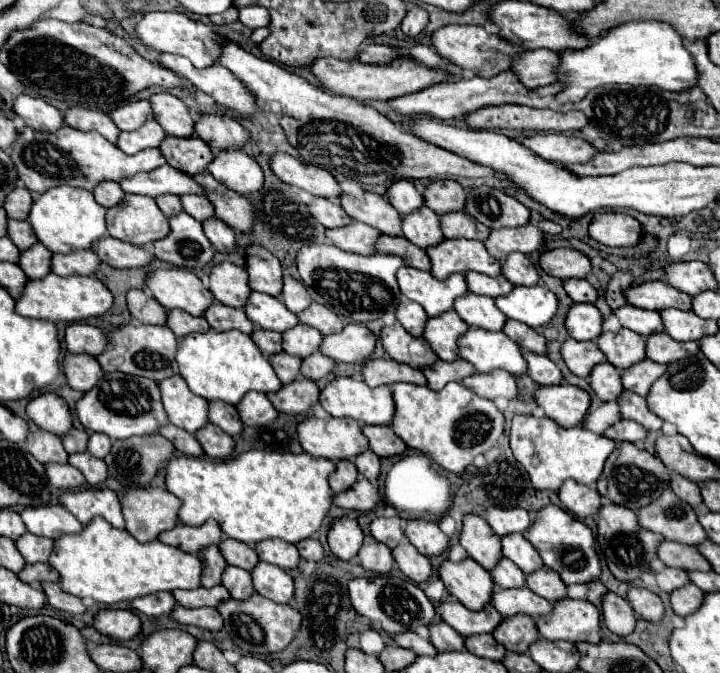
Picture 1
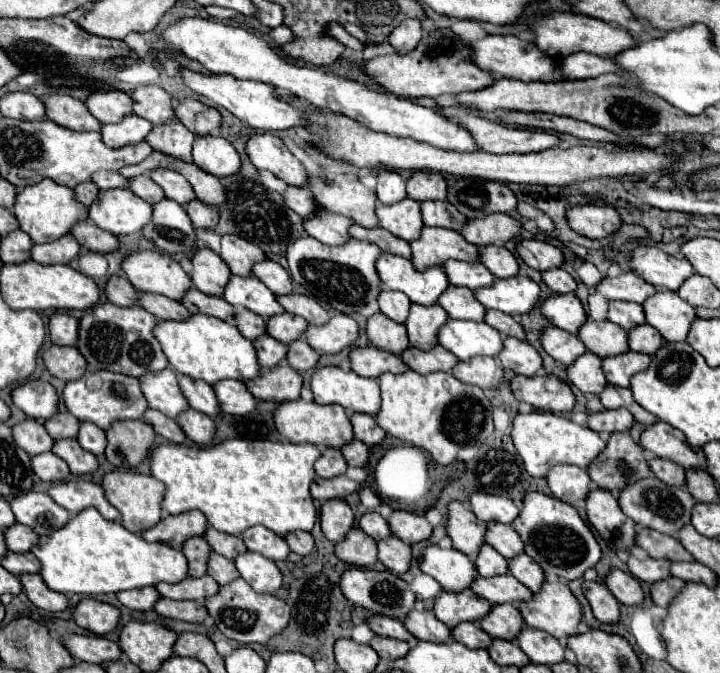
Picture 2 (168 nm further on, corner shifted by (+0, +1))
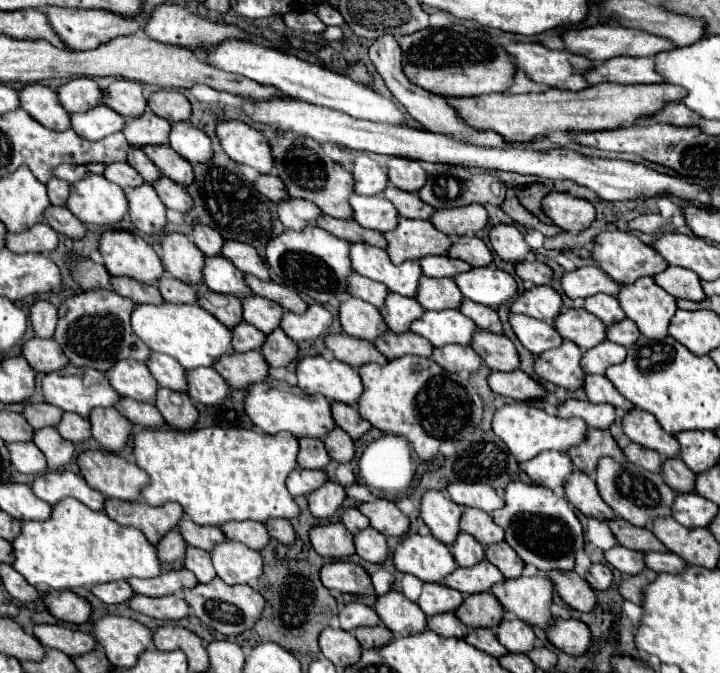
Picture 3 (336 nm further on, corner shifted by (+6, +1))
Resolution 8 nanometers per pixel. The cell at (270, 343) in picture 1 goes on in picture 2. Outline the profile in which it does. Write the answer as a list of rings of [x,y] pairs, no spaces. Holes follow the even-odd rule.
[[[239,310],[233,320],[235,320],[235,326],[241,330],[241,334],[247,336],[249,340],[255,340],[255,338],[267,334],[265,320],[259,314],[253,314],[251,310]]]

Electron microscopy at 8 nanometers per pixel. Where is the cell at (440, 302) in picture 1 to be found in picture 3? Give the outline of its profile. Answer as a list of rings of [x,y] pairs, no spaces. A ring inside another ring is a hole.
[[[361,242],[351,244],[351,264],[357,274],[377,280],[391,292],[409,298],[417,294],[417,286],[423,276],[417,262],[403,262],[401,266],[395,266],[389,262],[389,254],[385,254],[385,250]]]

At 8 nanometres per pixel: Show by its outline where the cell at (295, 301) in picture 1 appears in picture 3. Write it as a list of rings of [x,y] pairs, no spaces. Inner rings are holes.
[[[225,242],[223,246],[223,256],[229,258],[243,274],[253,274],[261,280],[271,280],[267,264],[259,258],[253,246],[241,244],[241,242]]]

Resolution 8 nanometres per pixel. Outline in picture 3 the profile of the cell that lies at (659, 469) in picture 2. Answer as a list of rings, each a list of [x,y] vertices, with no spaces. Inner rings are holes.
[[[629,444],[625,450],[625,456],[627,456],[627,460],[629,462],[633,462],[635,466],[641,466],[641,468],[645,468],[645,470],[649,470],[649,472],[661,472],[661,466],[663,466],[663,458],[657,454],[657,452],[653,452],[653,450],[649,450],[649,448],[643,448],[643,446],[639,446],[639,444]]]

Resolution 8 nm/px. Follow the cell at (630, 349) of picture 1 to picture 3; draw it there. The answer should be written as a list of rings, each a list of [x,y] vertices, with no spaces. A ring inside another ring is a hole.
[[[563,310],[555,320],[557,332],[563,340],[577,344],[581,350],[589,350],[605,340],[607,326],[587,310]]]

